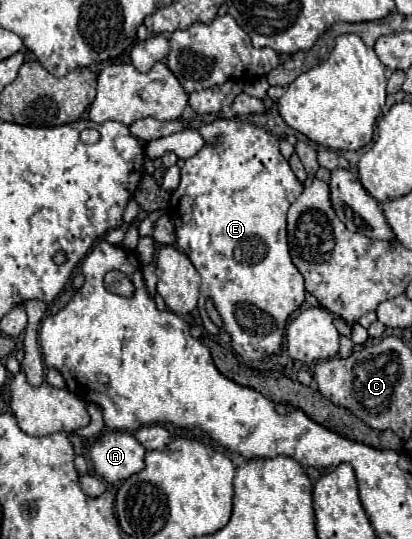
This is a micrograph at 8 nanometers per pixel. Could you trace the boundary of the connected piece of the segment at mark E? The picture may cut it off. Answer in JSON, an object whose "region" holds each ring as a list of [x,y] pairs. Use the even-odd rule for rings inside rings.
{"region":[[[219,118],[207,126],[203,126],[199,130],[199,134],[205,140],[205,146],[189,160],[185,160],[185,166],[181,168],[181,182],[177,186],[177,190],[171,194],[171,206],[169,206],[169,218],[175,222],[175,234],[177,234],[177,246],[187,252],[187,256],[191,258],[193,266],[197,268],[199,276],[201,276],[201,290],[199,290],[199,314],[203,320],[203,326],[209,334],[217,334],[217,326],[209,320],[207,312],[205,312],[205,300],[207,296],[211,296],[211,300],[215,302],[221,318],[223,318],[223,328],[225,332],[231,336],[233,340],[233,348],[243,356],[243,358],[255,358],[255,356],[265,356],[265,354],[273,354],[281,348],[283,342],[283,334],[285,334],[285,326],[287,326],[287,318],[303,304],[305,300],[305,286],[303,286],[303,276],[301,272],[293,266],[291,256],[289,256],[289,248],[287,248],[287,210],[289,206],[297,200],[297,196],[303,192],[303,184],[295,178],[295,174],[291,172],[287,160],[281,156],[279,152],[279,140],[275,136],[271,136],[269,132],[265,132],[263,128],[257,128],[253,124],[247,122],[237,122],[237,120],[227,120],[227,118]]]}

